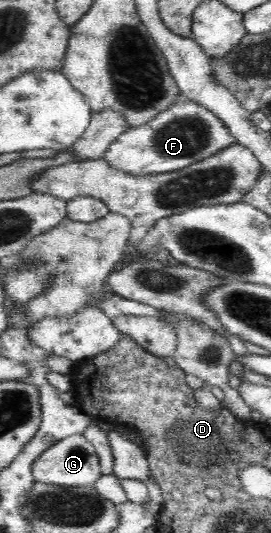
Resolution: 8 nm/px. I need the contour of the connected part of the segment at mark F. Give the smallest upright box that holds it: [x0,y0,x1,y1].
[103,100,237,177]

